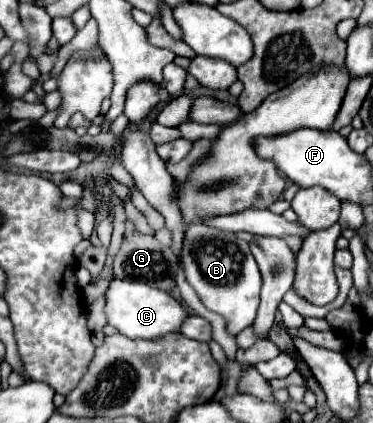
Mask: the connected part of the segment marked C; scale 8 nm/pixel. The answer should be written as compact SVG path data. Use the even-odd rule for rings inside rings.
M114 279L106 291L108 323L112 327L116 327L118 333L122 333L130 339L158 339L168 333L178 333L182 323L188 319L188 315L190 313L182 307L182 303L178 299L174 299L166 291L160 291L146 283Z

